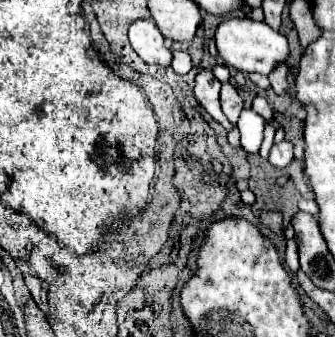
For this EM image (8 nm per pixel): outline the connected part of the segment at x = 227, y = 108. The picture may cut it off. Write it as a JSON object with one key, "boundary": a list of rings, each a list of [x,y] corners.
{"boundary":[[[226,82],[226,84],[222,86],[220,102],[222,102],[222,112],[226,114],[226,118],[228,118],[232,124],[236,124],[238,114],[240,114],[240,110],[242,110],[242,98],[238,96],[238,90],[236,90],[234,84]]]}

